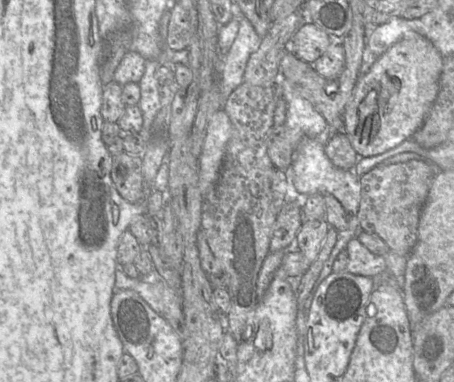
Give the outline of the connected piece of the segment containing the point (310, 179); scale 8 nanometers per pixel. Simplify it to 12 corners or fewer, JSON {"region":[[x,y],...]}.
{"region":[[304,137],[291,164],[299,195],[330,194],[358,219],[360,177],[337,168],[321,137]]}

